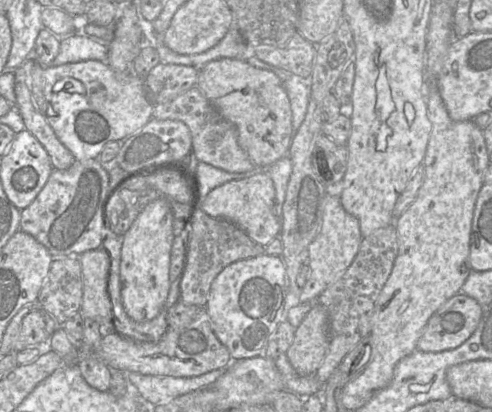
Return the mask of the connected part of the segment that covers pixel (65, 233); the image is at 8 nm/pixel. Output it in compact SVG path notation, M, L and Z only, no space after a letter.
M98 158L76 160L67 169L53 169L32 203L21 210L20 229L43 244L53 257L80 255L102 247L108 190L109 175Z

